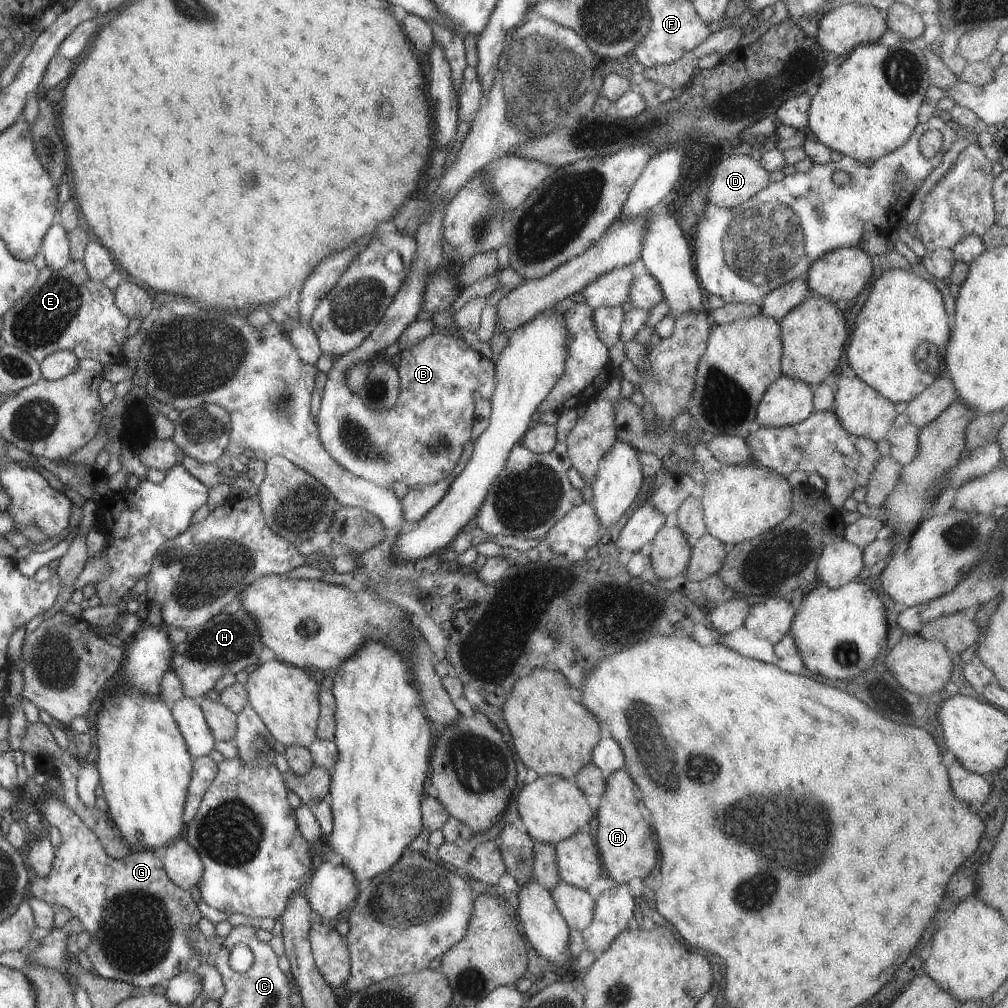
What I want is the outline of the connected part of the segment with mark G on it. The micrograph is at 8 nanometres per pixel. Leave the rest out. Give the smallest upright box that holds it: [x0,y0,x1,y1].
[28,794,226,1000]

